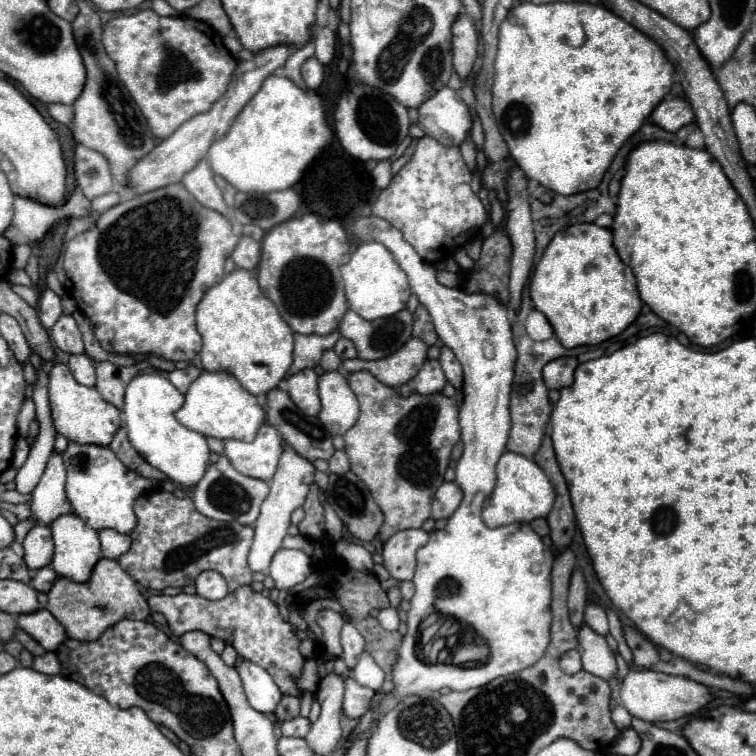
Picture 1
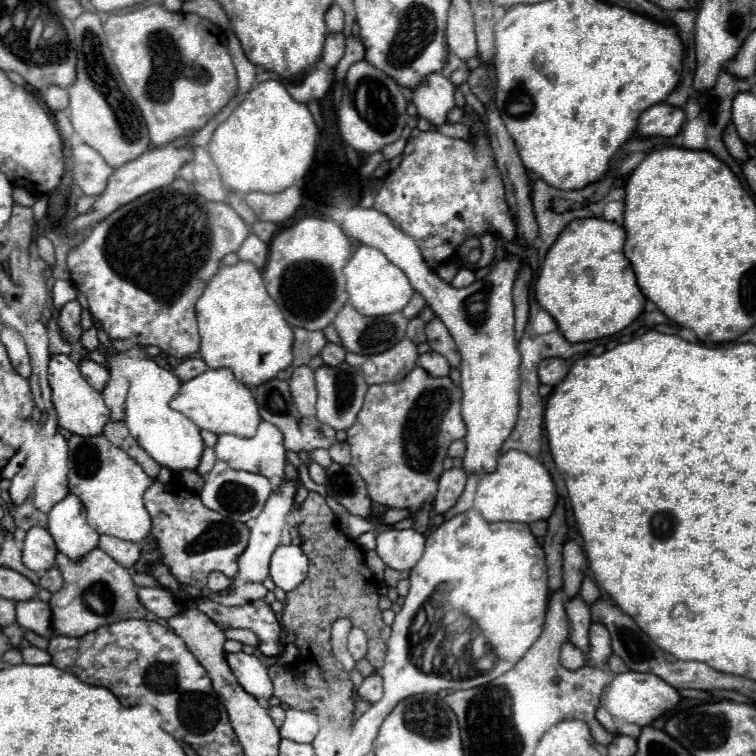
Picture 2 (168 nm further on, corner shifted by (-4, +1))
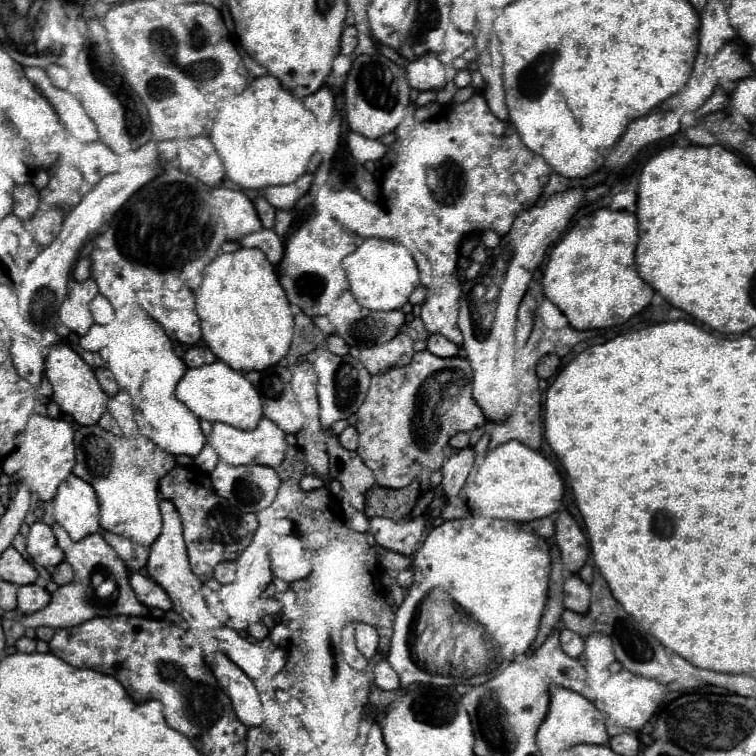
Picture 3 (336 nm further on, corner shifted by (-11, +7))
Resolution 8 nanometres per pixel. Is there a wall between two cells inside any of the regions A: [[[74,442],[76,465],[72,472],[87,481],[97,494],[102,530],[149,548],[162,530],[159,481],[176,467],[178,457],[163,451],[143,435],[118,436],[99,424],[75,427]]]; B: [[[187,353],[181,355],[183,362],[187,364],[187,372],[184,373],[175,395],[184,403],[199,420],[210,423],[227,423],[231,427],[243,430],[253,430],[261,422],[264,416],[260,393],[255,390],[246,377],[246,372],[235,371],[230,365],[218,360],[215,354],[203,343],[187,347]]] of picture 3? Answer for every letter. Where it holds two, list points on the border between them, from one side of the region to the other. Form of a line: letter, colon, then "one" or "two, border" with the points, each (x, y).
A: one
B: two, border (218, 360), (203, 364), (188, 368)

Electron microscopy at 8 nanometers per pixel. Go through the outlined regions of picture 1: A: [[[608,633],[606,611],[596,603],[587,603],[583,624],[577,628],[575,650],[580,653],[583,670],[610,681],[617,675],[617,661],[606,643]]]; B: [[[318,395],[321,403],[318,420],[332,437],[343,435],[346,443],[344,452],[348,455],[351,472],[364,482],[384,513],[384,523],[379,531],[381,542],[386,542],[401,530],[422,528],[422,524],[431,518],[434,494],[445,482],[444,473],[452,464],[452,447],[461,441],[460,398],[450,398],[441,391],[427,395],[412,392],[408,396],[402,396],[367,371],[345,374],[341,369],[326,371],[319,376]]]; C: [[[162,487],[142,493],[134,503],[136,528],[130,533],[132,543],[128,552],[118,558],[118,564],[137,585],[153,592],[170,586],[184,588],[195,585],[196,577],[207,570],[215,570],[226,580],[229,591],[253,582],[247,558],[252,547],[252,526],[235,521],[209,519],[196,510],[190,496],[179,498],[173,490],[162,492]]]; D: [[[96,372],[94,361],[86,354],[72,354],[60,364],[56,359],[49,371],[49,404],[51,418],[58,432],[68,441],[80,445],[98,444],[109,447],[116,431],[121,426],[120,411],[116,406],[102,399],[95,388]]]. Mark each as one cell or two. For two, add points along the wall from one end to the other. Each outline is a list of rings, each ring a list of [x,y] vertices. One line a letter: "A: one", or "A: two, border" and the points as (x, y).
A: two, border (583, 623), (586, 623), (604, 637)
B: two, border (347, 374), (348, 385), (358, 403), (358, 416), (355, 422), (342, 434)
C: one
D: two, border (66, 361), (68, 369), (79, 383), (94, 387)

